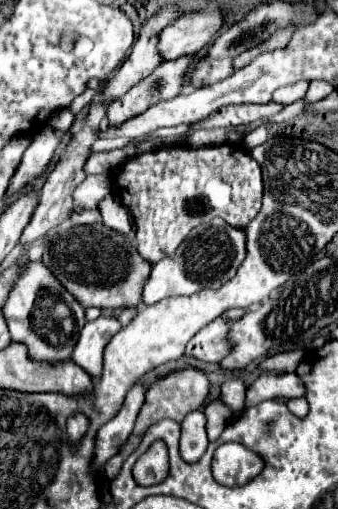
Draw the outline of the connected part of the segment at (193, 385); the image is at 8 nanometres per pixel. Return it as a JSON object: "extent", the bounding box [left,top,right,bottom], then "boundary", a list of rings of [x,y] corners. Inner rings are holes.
{"extent":[105,367,209,479],"boundary":[[[187,367],[187,369],[179,369],[179,371],[173,371],[169,373],[167,377],[159,379],[159,381],[153,381],[145,393],[145,403],[141,407],[141,413],[137,417],[137,423],[135,423],[135,429],[133,429],[133,435],[129,437],[129,441],[121,447],[119,455],[115,455],[107,465],[105,465],[105,475],[107,479],[115,479],[121,471],[121,465],[123,461],[139,447],[141,443],[141,435],[145,435],[145,431],[153,425],[153,423],[159,423],[161,419],[173,419],[177,423],[181,423],[185,419],[187,413],[199,409],[205,405],[207,401],[207,395],[209,395],[209,379],[203,371],[195,369],[195,367]]]}

